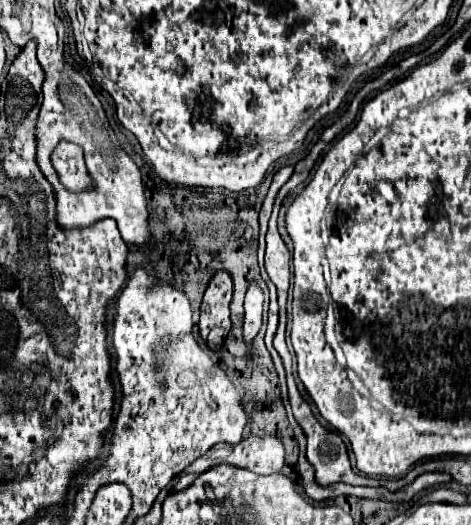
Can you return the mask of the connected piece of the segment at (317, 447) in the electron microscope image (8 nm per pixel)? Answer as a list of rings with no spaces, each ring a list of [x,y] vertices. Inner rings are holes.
[[[288,381],[288,397],[290,397],[290,403],[292,403],[292,407],[294,407],[294,417],[296,417],[298,425],[302,427],[304,435],[308,437],[306,459],[308,459],[308,461],[312,463],[312,467],[316,469],[316,479],[318,479],[318,485],[322,485],[322,487],[328,487],[328,485],[332,485],[332,483],[370,485],[368,477],[356,475],[356,473],[352,471],[350,461],[348,461],[348,453],[346,453],[346,445],[342,443],[340,435],[338,435],[338,433],[334,433],[334,431],[324,429],[324,427],[316,421],[316,417],[312,415],[310,405],[306,405],[306,401],[304,401],[304,399],[298,399],[298,397],[300,397],[300,393],[298,393],[298,389],[296,389],[296,383],[294,383],[294,381]],[[296,401],[300,401],[300,403],[298,403],[298,407],[300,407],[300,409],[296,407]]]

